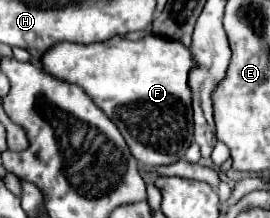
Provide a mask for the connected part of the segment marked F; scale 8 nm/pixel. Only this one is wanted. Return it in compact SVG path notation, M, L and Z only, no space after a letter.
M148 30L88 46L64 42L42 58L42 66L52 76L84 88L94 104L118 126L142 166L174 164L184 158L194 132L188 76L196 62L182 42L160 38Z

